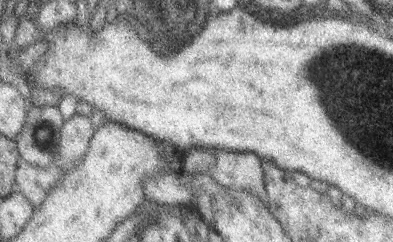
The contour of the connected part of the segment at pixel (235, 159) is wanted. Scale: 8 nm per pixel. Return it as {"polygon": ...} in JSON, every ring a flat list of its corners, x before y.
{"polygon":[[216,149,210,152,213,152,214,162,209,164,208,176,219,186,248,192,266,205,262,162,256,154]]}

